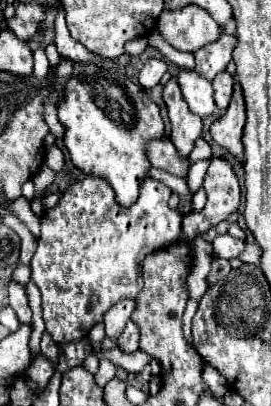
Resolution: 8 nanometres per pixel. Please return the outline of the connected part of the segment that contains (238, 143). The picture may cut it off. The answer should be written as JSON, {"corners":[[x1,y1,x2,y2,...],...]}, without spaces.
{"corners":[[236,81,230,107,224,117,212,123,210,133,212,133,212,139,218,145,222,145,226,151,230,151,238,161,242,161,242,155,244,155,244,145,242,145,244,125,246,125,246,103,244,103,242,87]]}

